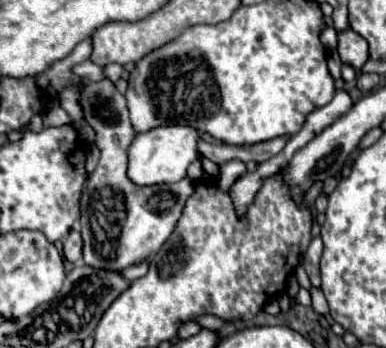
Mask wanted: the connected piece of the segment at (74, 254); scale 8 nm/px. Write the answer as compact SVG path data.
M71 228L67 238L63 240L63 254L69 262L81 262L81 248L83 248L83 240L77 228Z

